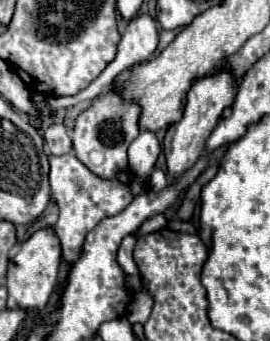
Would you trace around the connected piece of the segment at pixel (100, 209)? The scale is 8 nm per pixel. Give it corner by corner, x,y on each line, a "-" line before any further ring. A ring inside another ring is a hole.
50,156
50,188
52,198
58,202
60,218
56,222
56,234
62,244
62,256
68,262
74,262
80,254
84,236
106,216
122,212
132,202
132,192
122,182
124,176
116,176
112,180
102,180
92,174
76,156

